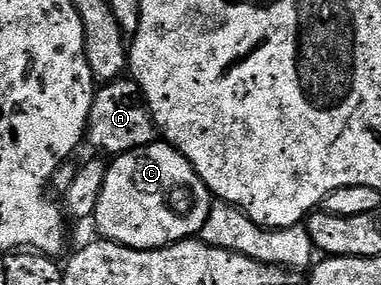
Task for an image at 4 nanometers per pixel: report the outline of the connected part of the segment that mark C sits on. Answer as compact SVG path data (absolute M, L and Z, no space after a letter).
M158 139L152 145L118 153L108 162L103 179L103 191L99 191L99 203L95 207L91 221L97 224L102 238L126 245L132 249L162 249L174 245L176 241L196 238L203 223L207 223L209 208L214 198L209 188L199 179L195 167L173 145Z

